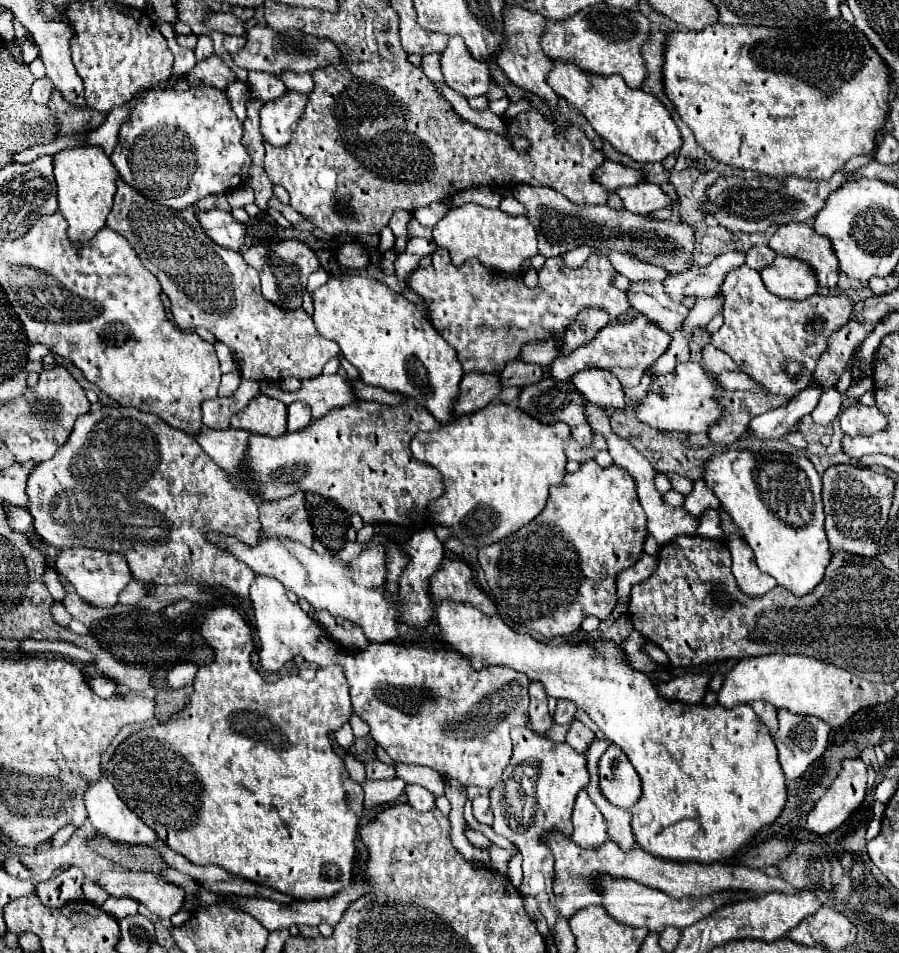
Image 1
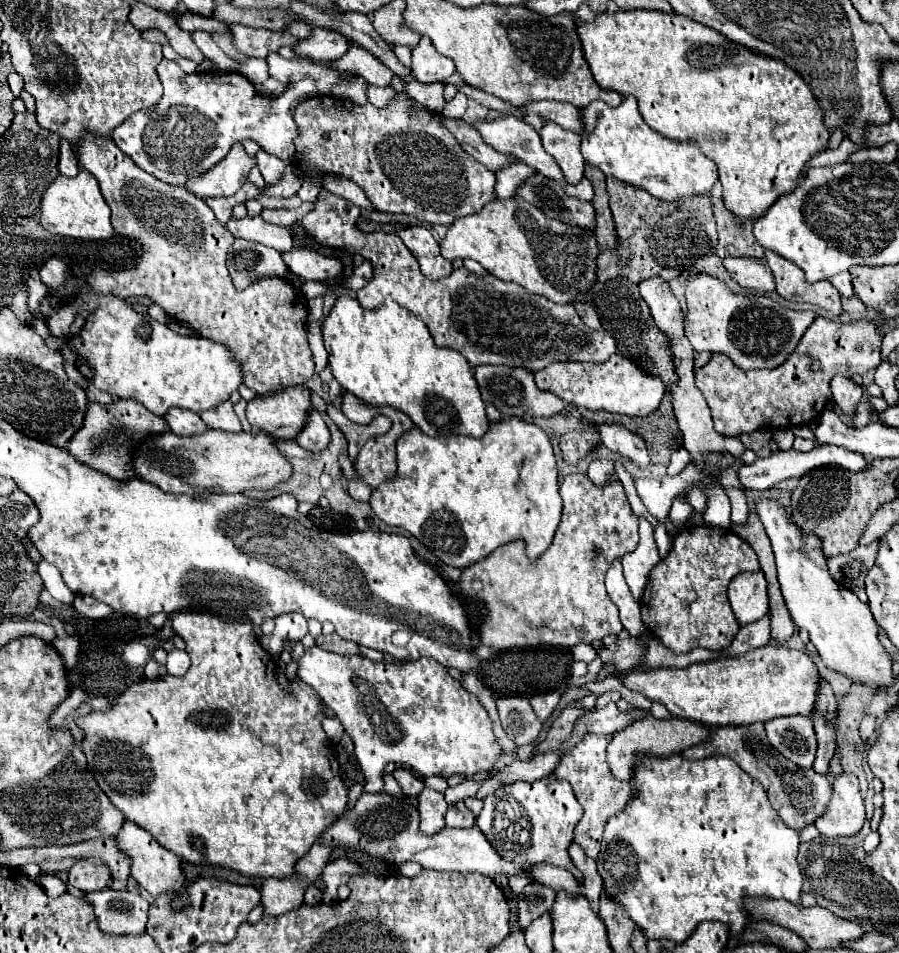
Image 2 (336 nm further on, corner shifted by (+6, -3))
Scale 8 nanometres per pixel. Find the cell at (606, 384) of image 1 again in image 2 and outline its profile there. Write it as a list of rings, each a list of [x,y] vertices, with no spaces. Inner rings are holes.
[[[604,424],[600,428],[600,438],[606,448],[628,456],[636,466],[646,468],[650,464],[646,444],[642,442],[642,438],[638,438],[638,434],[630,434],[630,430],[626,430],[624,426]]]

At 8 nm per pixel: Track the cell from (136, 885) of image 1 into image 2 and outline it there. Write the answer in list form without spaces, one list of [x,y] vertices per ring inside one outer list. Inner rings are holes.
[[[78,860],[68,872],[68,884],[82,892],[110,890],[110,868],[106,864],[94,864],[90,860]]]

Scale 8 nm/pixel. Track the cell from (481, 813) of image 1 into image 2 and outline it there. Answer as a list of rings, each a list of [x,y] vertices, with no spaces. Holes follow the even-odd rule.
[[[464,802],[448,806],[448,812],[446,812],[444,820],[446,820],[446,826],[452,826],[452,828],[470,828],[470,826],[474,826],[474,814],[464,806]]]

